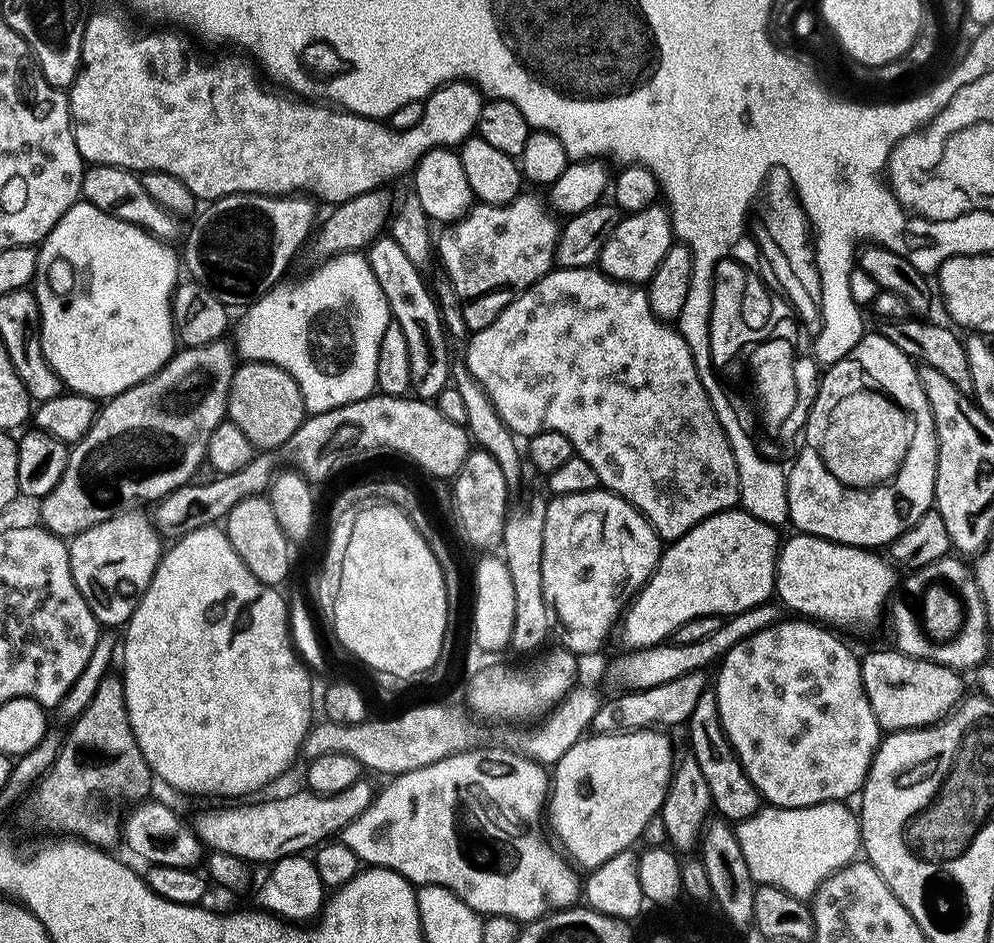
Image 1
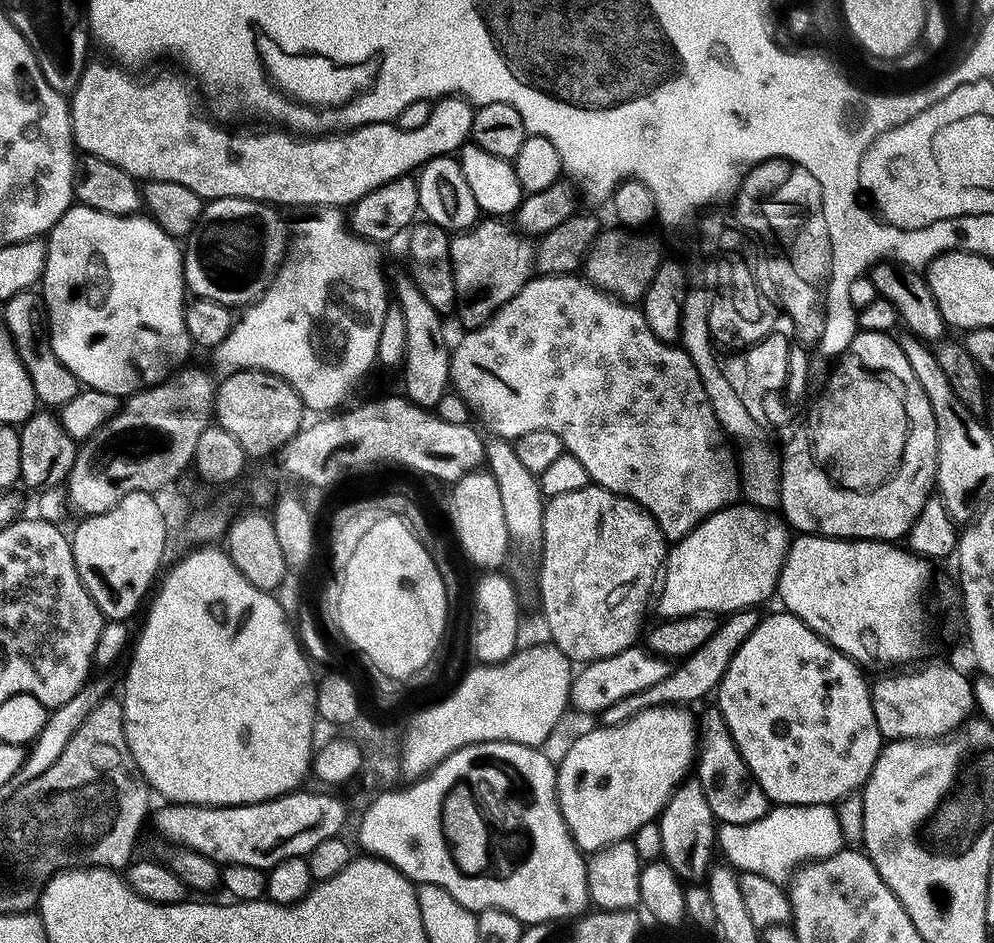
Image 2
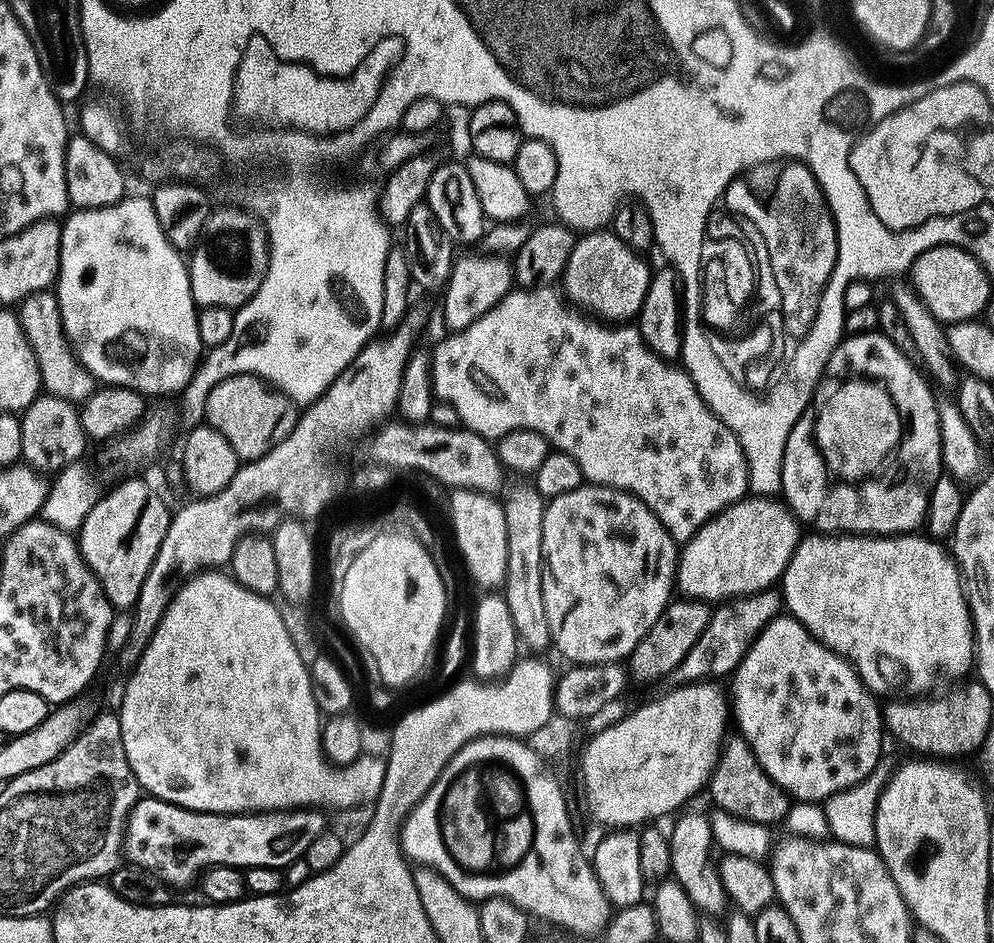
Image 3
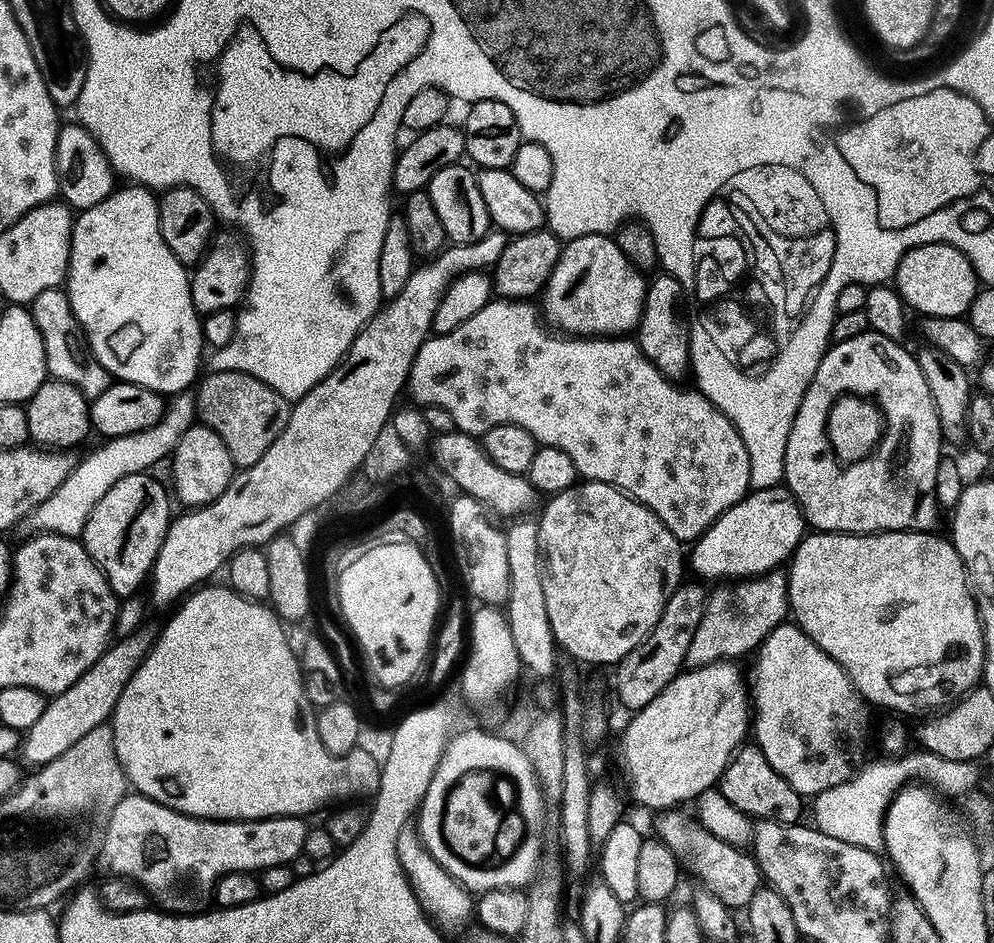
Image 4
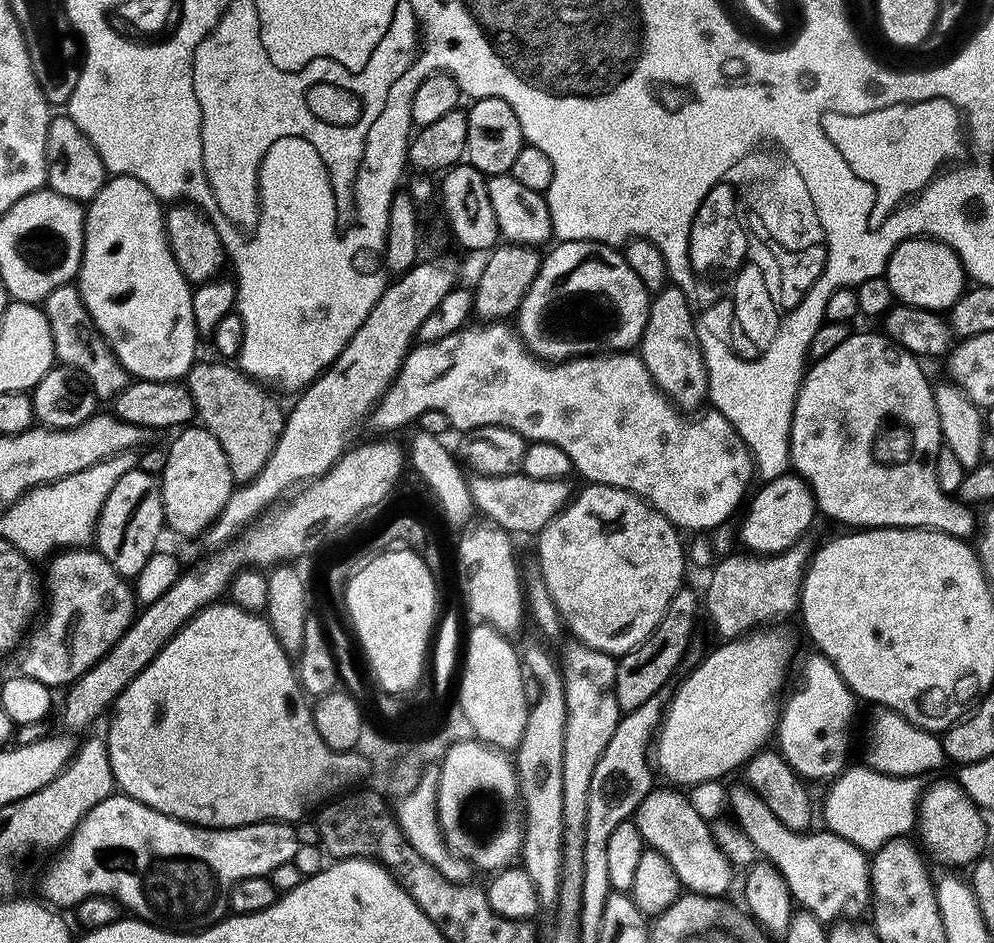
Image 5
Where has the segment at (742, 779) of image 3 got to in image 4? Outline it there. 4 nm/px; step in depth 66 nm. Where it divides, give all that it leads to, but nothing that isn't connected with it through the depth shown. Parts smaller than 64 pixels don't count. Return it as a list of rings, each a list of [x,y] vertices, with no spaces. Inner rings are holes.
[[[752,742],[745,743],[736,751],[736,755],[720,775],[718,791],[726,798],[726,802],[733,804],[745,816],[756,820],[772,820],[776,824],[797,823],[805,804],[794,786],[790,786],[790,782],[786,782],[786,778],[782,778],[782,774],[778,774],[778,770],[774,770],[770,762],[766,762],[762,750]]]

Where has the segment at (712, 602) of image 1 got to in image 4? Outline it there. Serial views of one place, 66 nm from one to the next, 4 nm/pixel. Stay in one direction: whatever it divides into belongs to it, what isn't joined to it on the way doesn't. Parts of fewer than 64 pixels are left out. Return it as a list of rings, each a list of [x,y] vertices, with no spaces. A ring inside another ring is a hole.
[[[787,486],[757,488],[727,508],[691,545],[690,568],[704,582],[735,582],[762,576],[779,569],[796,551],[805,535],[804,511]]]

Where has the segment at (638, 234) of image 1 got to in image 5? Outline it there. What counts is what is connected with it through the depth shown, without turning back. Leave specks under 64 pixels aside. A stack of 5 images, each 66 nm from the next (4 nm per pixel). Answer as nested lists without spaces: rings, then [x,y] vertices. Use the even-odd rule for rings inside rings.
[[[561,240],[555,246],[549,256],[541,259],[538,278],[534,278],[514,314],[514,327],[529,352],[545,362],[563,362],[577,356],[635,349],[646,330],[650,293],[641,278],[626,266],[623,251],[596,240]]]

